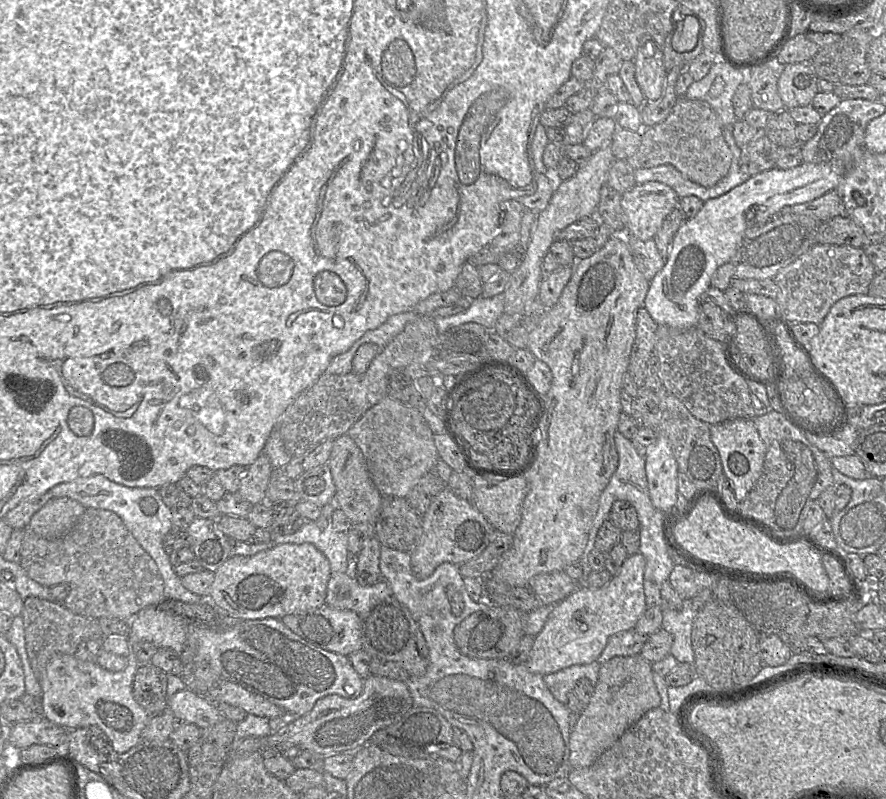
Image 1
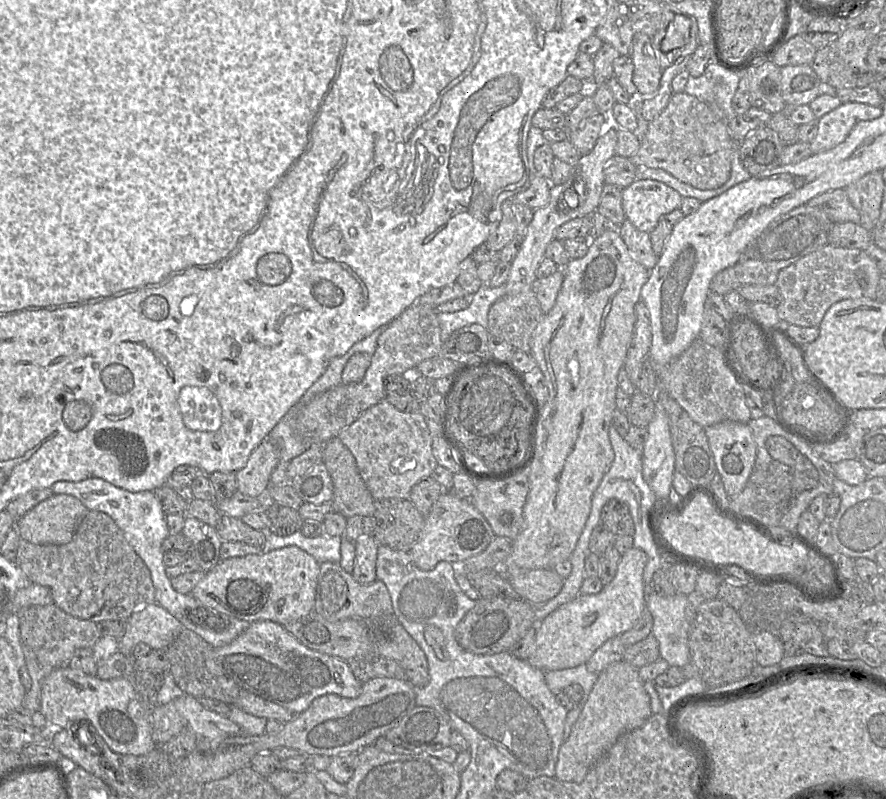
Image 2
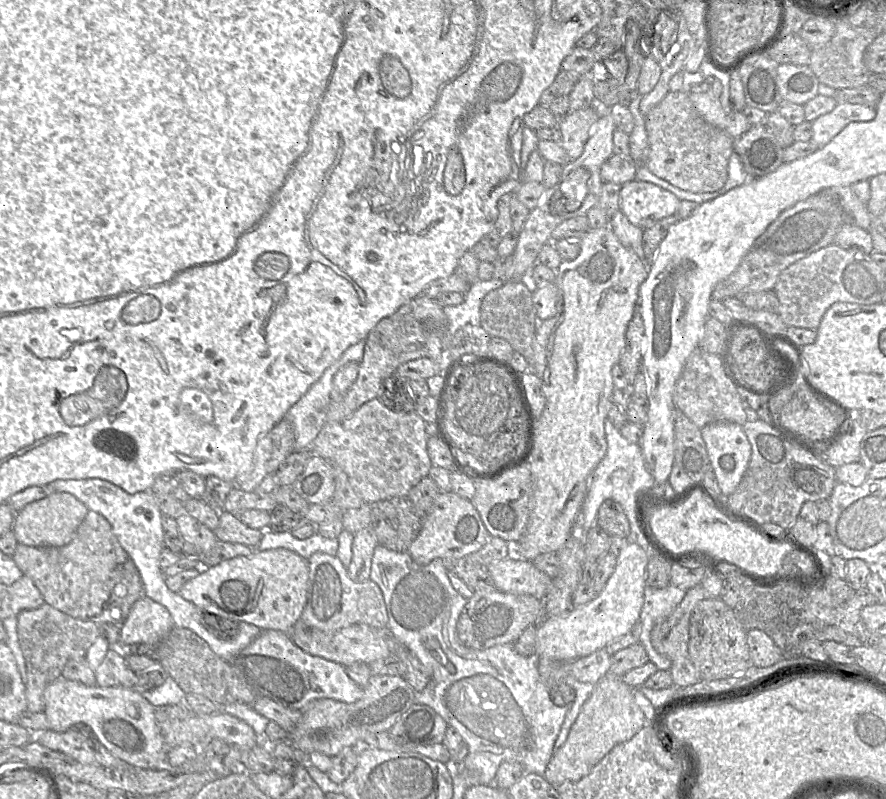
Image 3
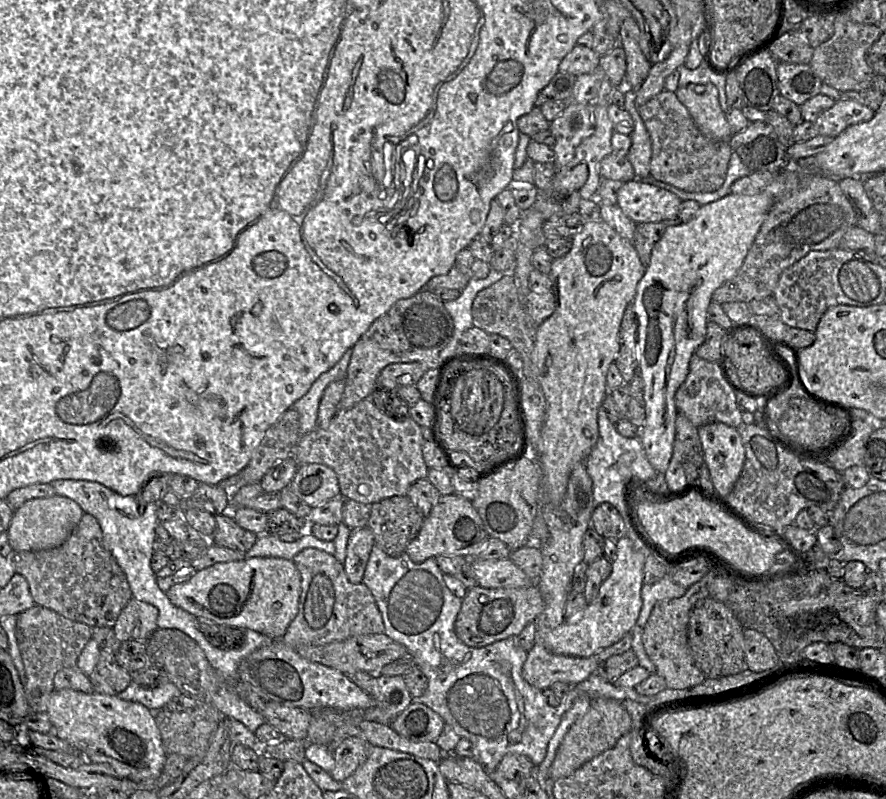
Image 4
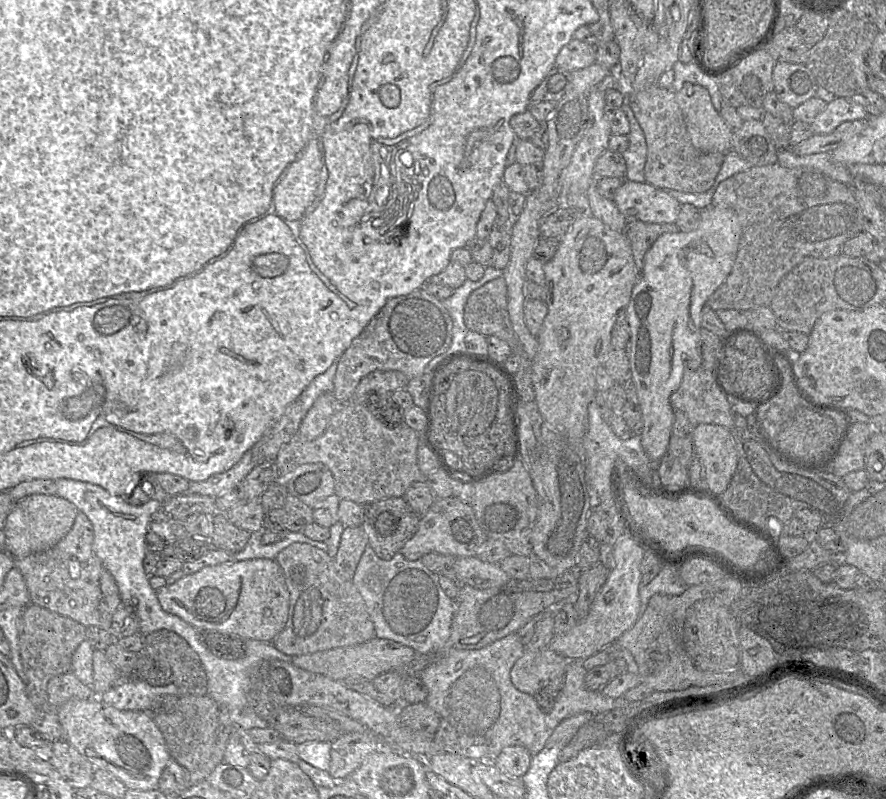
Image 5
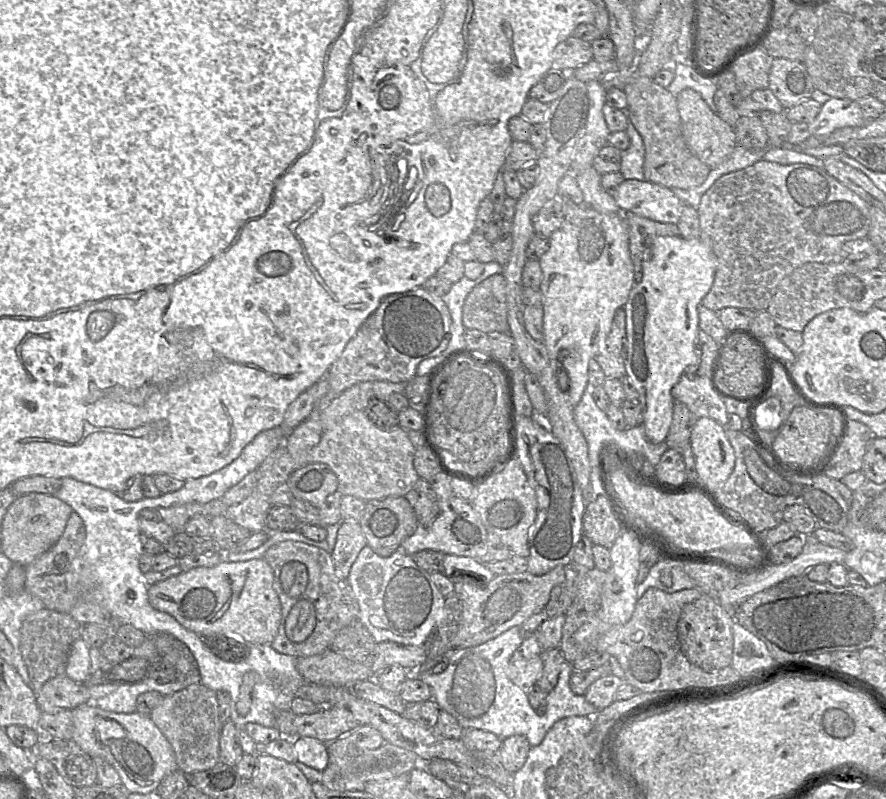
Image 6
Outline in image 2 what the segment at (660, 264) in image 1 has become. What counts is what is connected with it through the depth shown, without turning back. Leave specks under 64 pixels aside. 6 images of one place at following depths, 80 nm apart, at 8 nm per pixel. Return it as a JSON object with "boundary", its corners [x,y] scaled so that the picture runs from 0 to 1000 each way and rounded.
{"boundary":[[[708,274],[698,290],[716,324],[731,338],[738,335],[743,320],[736,312],[733,292],[720,288]]]}

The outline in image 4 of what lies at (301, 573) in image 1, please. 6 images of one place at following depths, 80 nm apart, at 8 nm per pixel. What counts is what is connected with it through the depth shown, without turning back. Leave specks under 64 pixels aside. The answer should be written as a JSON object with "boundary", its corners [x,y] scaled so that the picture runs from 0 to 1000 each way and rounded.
{"boundary":[[[277,698],[220,715],[212,727],[198,731],[187,743],[198,758],[223,773],[316,800],[336,767],[340,720],[331,701]]]}

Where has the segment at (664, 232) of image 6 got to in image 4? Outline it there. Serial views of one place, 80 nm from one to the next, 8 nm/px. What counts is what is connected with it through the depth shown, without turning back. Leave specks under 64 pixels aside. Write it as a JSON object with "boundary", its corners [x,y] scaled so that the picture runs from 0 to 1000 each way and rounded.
{"boundary":[[[763,273],[718,282],[713,305],[720,317],[723,329],[728,334],[733,332],[736,312],[745,300],[752,285],[766,282],[767,279],[769,277]]]}

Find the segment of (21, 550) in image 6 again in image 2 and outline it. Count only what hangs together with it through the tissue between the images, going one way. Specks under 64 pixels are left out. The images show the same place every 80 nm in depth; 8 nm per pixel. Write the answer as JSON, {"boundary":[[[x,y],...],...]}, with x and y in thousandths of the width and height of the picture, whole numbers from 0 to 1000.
{"boundary":[[[61,618],[19,651],[17,661],[24,675],[37,681],[76,681],[99,640],[85,621]]]}

